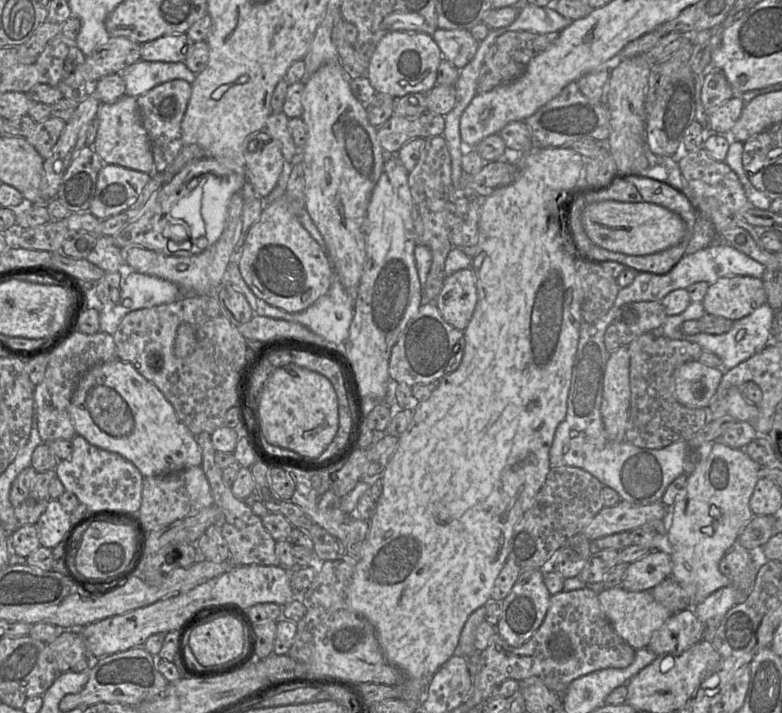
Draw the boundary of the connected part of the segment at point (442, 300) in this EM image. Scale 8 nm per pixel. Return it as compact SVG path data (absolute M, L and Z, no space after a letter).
M471 268L446 276L434 303L448 324L464 331L477 304L475 276Z

